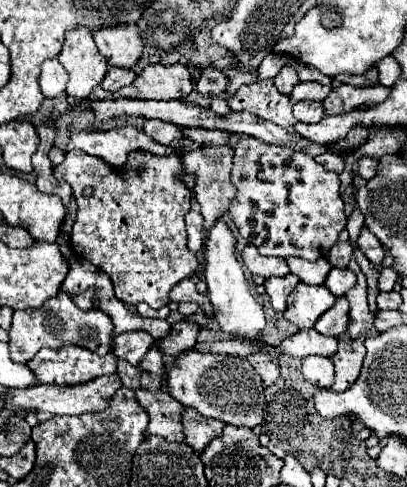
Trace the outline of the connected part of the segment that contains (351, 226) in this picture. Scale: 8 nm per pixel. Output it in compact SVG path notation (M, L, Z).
M354 207L354 211L352 211L350 217L348 217L348 225L346 225L346 229L348 229L348 233L350 233L350 243L352 243L352 245L356 245L356 241L358 241L358 233L362 231L362 227L364 227L362 213Z

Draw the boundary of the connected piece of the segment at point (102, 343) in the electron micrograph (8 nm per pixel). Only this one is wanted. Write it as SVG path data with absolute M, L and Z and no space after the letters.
M60 289L56 297L50 297L50 301L46 301L38 309L14 311L10 341L8 341L10 357L14 363L26 363L42 347L56 349L56 347L62 347L64 343L74 343L74 345L86 347L98 355L104 355L112 347L112 335L114 335L112 329L114 329L114 325L112 325L110 317L106 317L106 313L100 313L98 309L82 311L80 307L76 307L72 297L68 293L62 293L62 289Z

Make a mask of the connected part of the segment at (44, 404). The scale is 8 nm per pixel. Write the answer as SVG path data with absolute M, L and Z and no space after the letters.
M104 375L90 383L76 387L58 387L58 385L32 385L30 389L10 389L10 397L6 397L6 409L18 407L26 411L48 411L52 415L80 415L88 411L100 411L106 407L108 399L120 387L118 375Z

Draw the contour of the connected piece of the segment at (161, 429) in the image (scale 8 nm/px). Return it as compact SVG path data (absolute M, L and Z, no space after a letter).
M136 389L136 399L140 405L146 409L150 423L146 433L150 435L160 435L166 441L184 441L184 431L182 431L182 413L184 405L178 403L172 395L166 391L150 393L144 389Z

